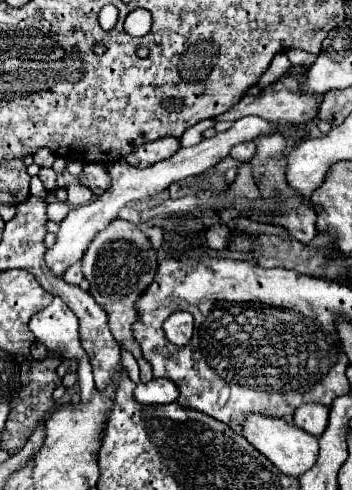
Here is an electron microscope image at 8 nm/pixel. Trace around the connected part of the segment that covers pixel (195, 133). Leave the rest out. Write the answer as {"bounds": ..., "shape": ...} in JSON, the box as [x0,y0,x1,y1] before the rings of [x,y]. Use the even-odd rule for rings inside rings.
{"bounds":[180,120,214,146],"shape":[[[202,120],[202,122],[198,122],[196,126],[192,126],[192,128],[188,128],[188,130],[184,132],[184,136],[180,138],[180,144],[182,144],[182,146],[198,144],[198,142],[202,140],[202,132],[208,130],[208,128],[212,128],[212,126],[214,126],[214,120]]]}

